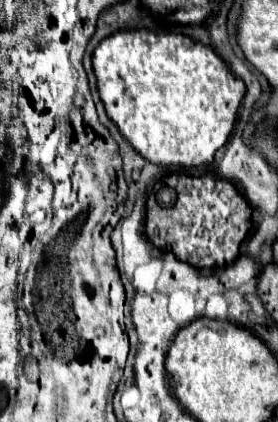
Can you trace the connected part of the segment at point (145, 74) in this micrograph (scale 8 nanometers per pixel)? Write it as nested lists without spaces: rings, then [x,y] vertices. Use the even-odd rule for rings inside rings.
[[[117,30],[93,52],[93,68],[99,94],[109,118],[119,126],[131,146],[149,162],[161,166],[201,166],[211,164],[215,152],[229,140],[245,84],[235,78],[213,46],[205,46],[183,34],[153,30]]]

